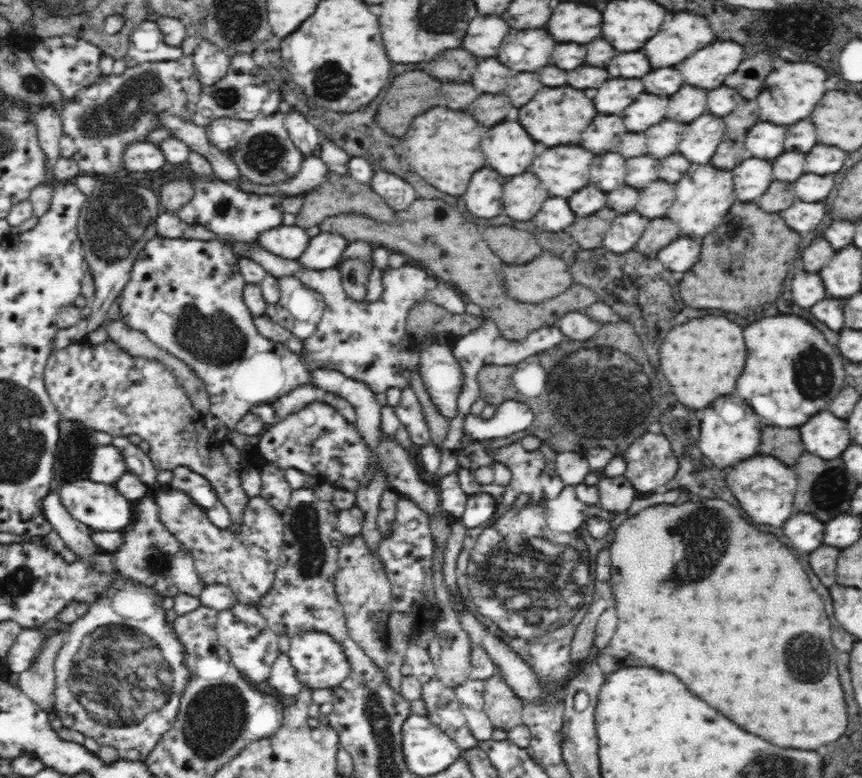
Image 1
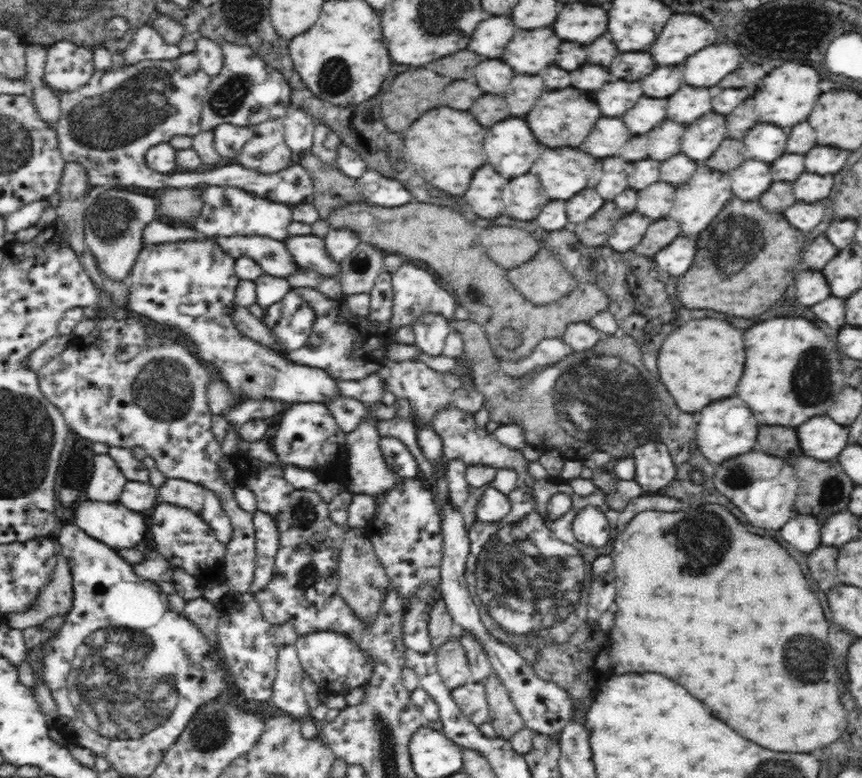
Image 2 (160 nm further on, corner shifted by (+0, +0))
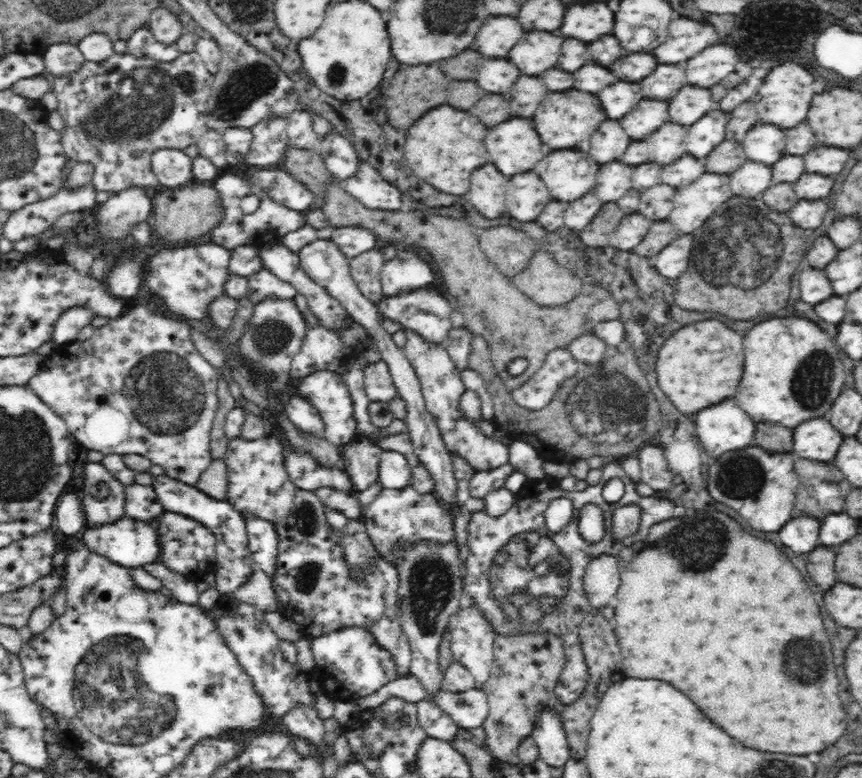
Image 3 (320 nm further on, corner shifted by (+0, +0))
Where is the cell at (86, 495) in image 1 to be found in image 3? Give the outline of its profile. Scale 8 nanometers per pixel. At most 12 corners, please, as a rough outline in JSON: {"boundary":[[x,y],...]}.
{"boundary":[[124,516],[85,528],[87,550],[128,570],[161,562],[157,530]]}

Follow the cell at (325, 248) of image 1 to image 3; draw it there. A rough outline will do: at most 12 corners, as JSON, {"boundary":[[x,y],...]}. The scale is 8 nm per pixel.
{"boundary":[[361,227],[333,228],[331,240],[349,259],[381,248]]}

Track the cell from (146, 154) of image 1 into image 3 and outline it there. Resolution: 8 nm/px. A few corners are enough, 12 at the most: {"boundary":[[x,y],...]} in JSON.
{"boundary":[[164,147],[152,154],[160,188],[178,189],[195,180],[193,159]]}

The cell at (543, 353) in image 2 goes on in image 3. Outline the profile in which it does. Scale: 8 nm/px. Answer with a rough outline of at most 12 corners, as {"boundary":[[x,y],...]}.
{"boundary":[[551,350],[540,370],[511,392],[531,412],[544,410],[579,365]]}

